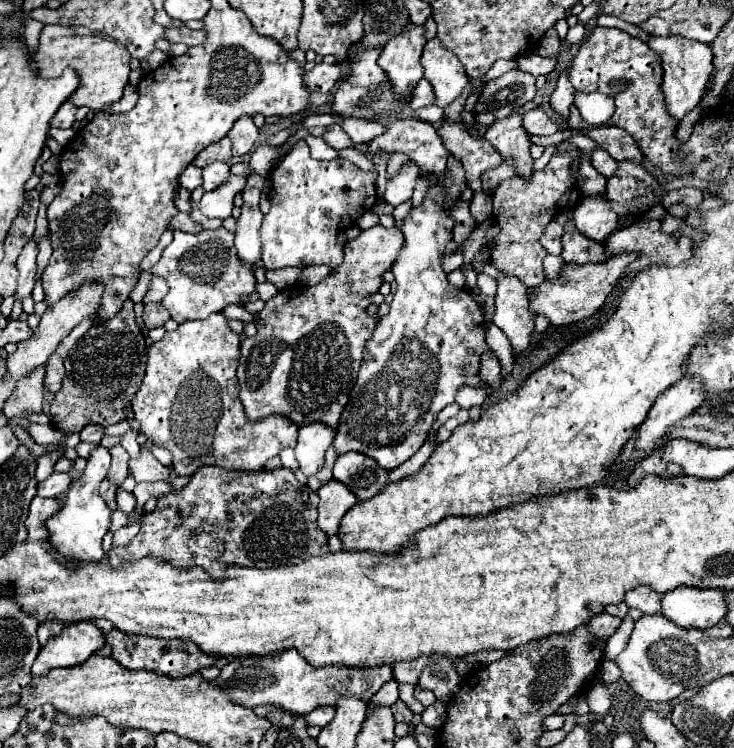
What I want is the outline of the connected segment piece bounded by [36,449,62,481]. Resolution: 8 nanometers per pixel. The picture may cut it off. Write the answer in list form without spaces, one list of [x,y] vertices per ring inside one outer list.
[[[62,450],[50,451],[50,453],[44,453],[40,459],[38,459],[38,467],[36,467],[36,479],[38,481],[44,481],[48,475],[54,473],[54,465],[58,461],[58,457],[62,456]]]

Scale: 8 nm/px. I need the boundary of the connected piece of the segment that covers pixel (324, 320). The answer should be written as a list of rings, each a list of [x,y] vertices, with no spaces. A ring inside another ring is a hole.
[[[398,227],[362,229],[356,239],[344,245],[342,265],[324,281],[312,287],[282,289],[266,301],[264,309],[254,315],[258,333],[242,341],[238,365],[240,399],[252,421],[282,413],[296,425],[322,421],[336,427],[356,383],[364,345],[376,327],[376,321],[366,313],[370,295],[380,289],[382,273],[392,267],[402,247],[404,239]]]

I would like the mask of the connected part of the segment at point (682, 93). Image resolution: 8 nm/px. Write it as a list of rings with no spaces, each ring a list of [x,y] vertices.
[[[650,37],[648,45],[652,51],[656,51],[662,57],[664,67],[664,83],[662,91],[666,97],[666,107],[674,119],[682,119],[688,111],[692,111],[702,93],[704,87],[712,75],[712,49],[700,41],[692,41],[686,37]]]

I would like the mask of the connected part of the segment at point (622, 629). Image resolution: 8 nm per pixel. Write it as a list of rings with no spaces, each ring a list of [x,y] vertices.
[[[624,617],[624,619],[622,619],[622,625],[618,627],[618,631],[616,631],[616,633],[608,639],[608,643],[606,643],[606,649],[604,649],[604,657],[606,657],[606,659],[616,661],[616,657],[624,651],[626,643],[628,643],[628,635],[632,633],[632,625],[634,625],[632,617]]]

